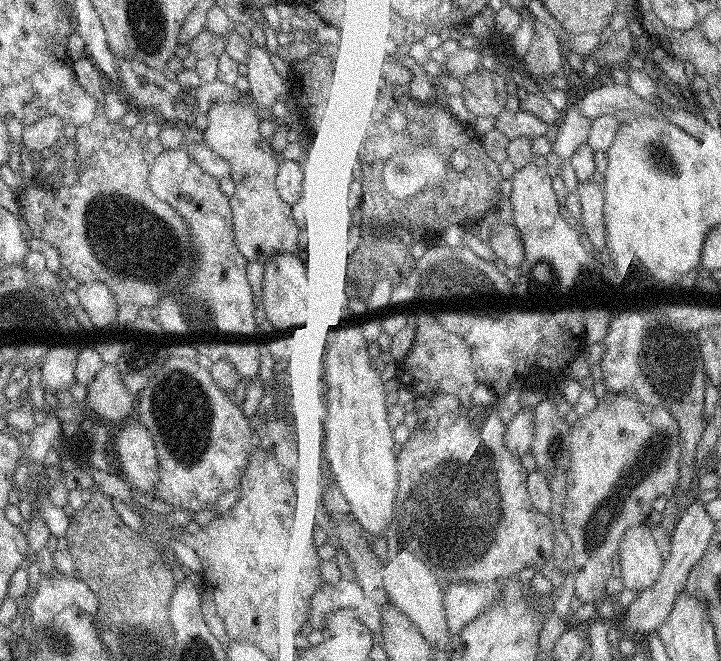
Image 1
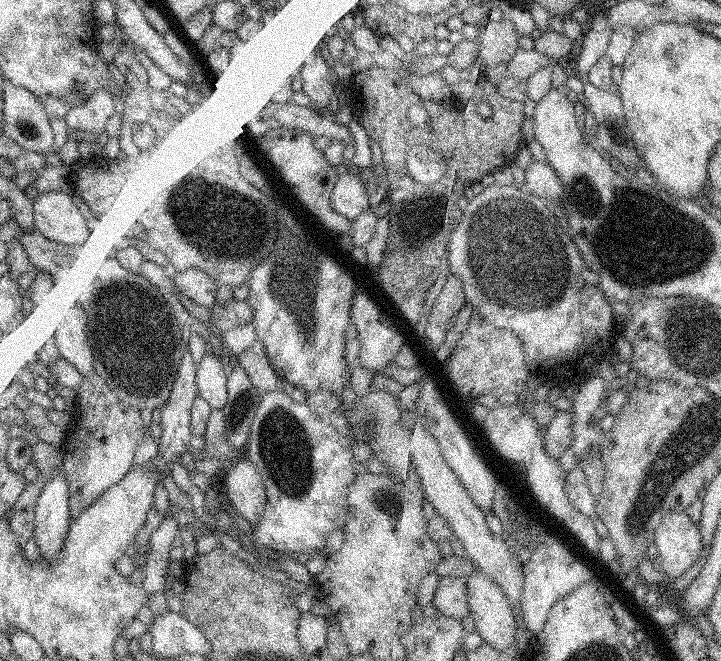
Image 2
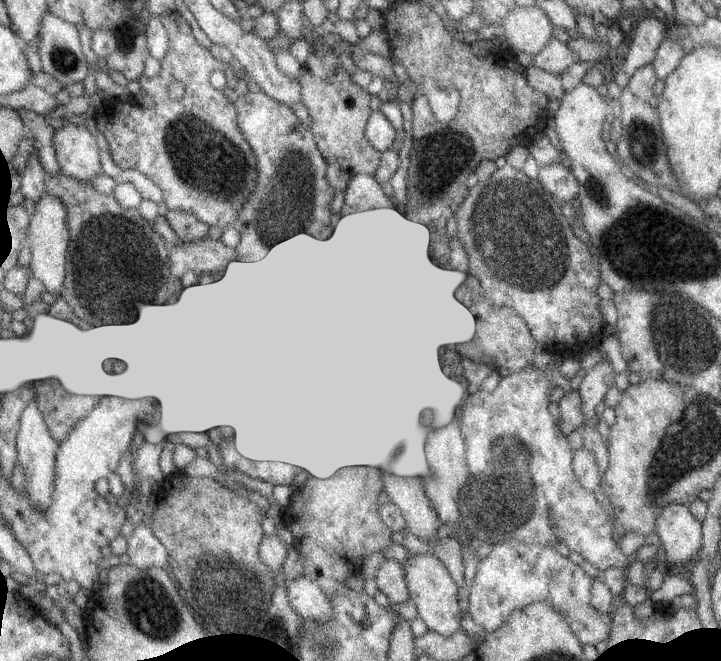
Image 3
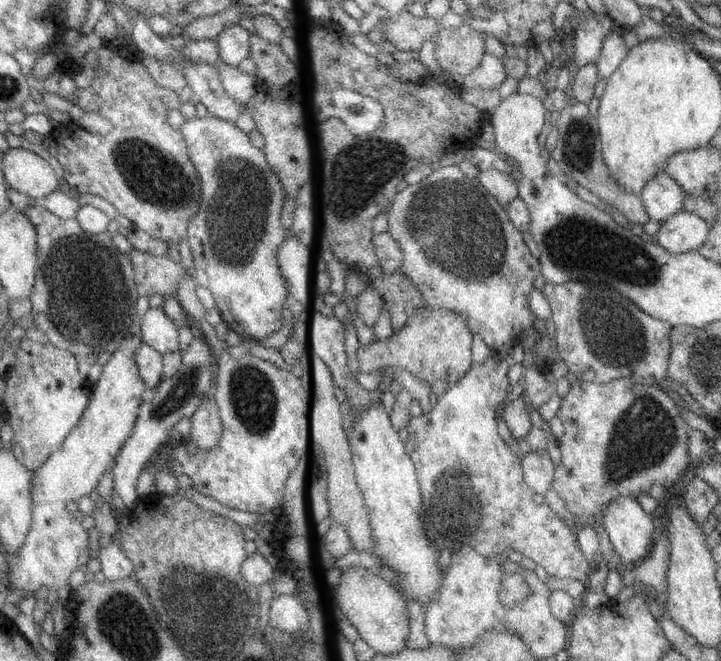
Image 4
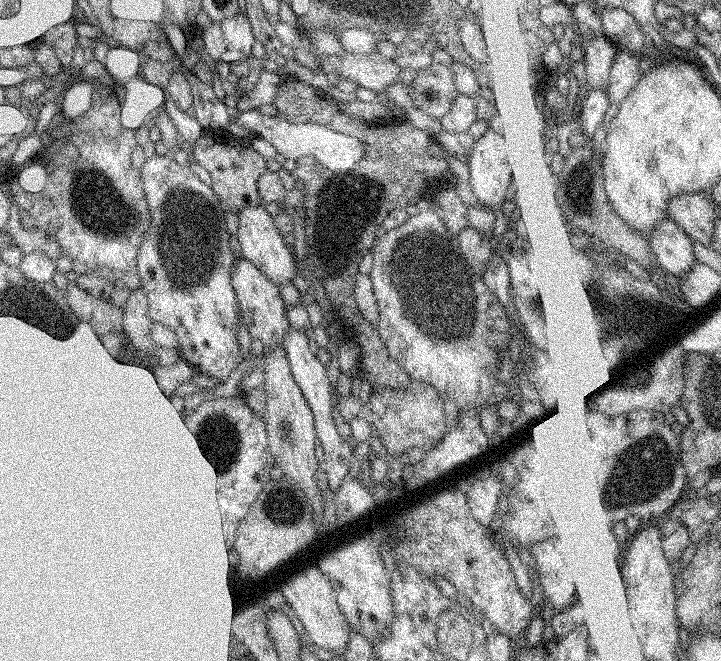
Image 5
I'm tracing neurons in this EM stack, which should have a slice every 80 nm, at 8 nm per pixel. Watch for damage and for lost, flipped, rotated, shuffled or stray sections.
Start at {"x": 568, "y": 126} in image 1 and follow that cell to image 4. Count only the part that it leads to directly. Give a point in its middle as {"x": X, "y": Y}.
{"x": 588, "y": 35}

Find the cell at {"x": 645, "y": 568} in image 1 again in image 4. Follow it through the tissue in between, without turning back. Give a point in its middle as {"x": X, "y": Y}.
{"x": 630, "y": 530}

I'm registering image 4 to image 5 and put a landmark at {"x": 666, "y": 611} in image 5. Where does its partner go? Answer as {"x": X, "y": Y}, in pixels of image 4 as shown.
{"x": 706, "y": 577}

